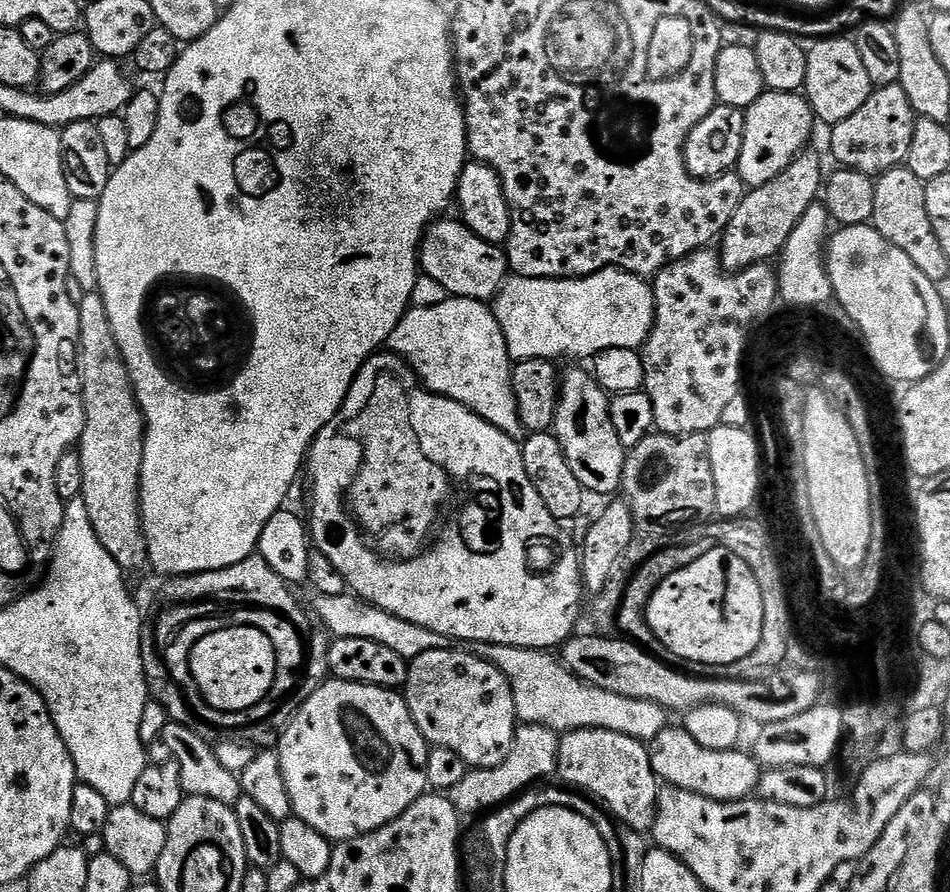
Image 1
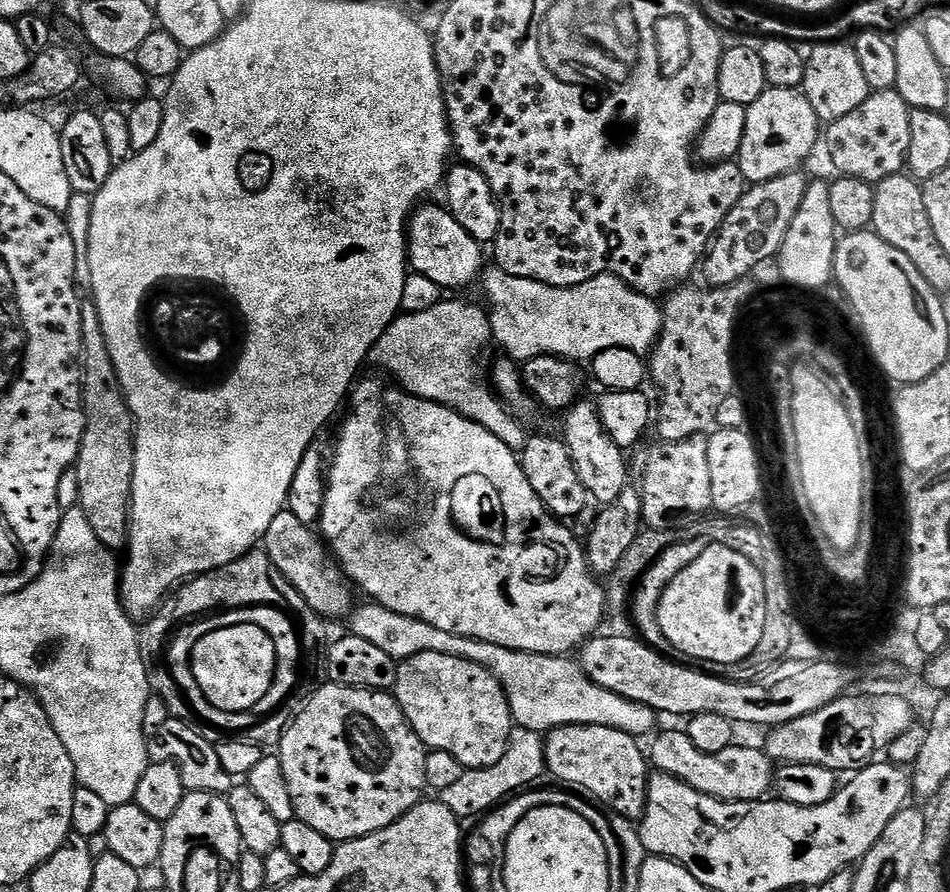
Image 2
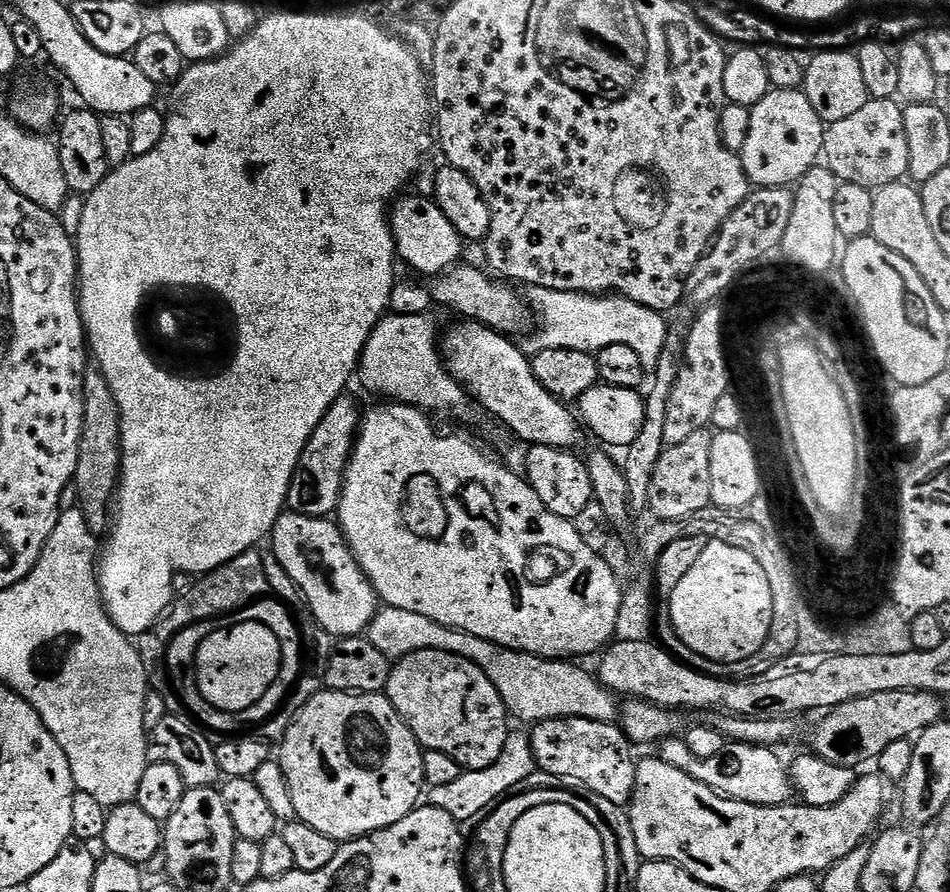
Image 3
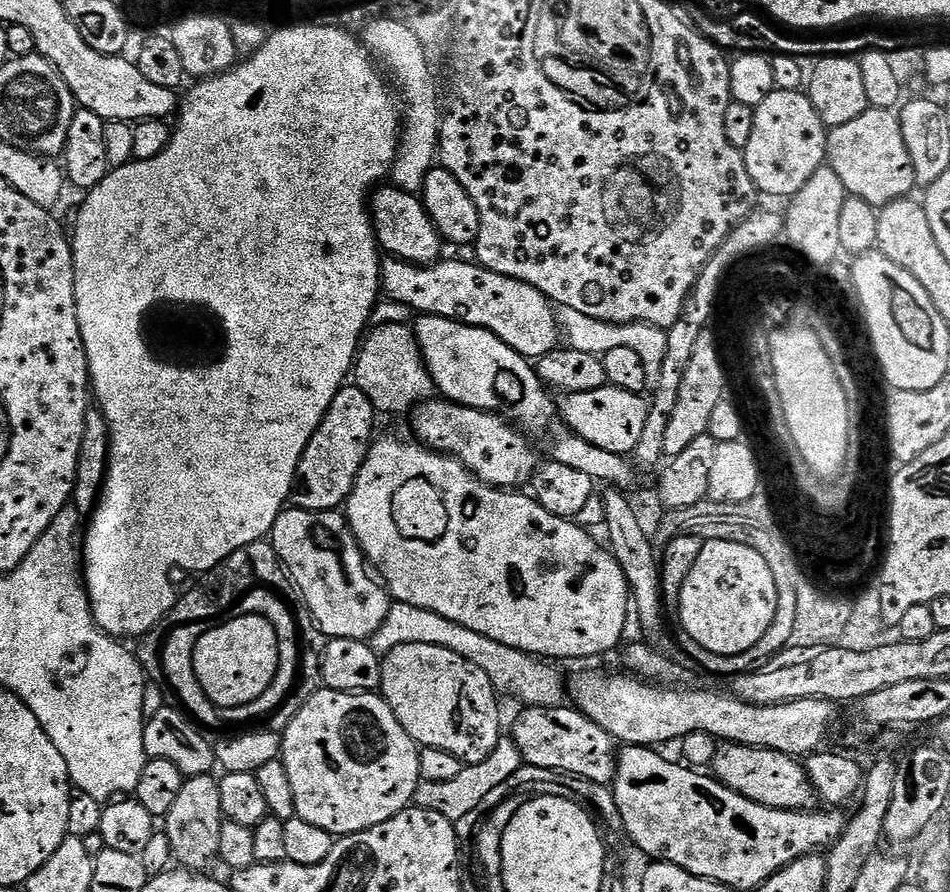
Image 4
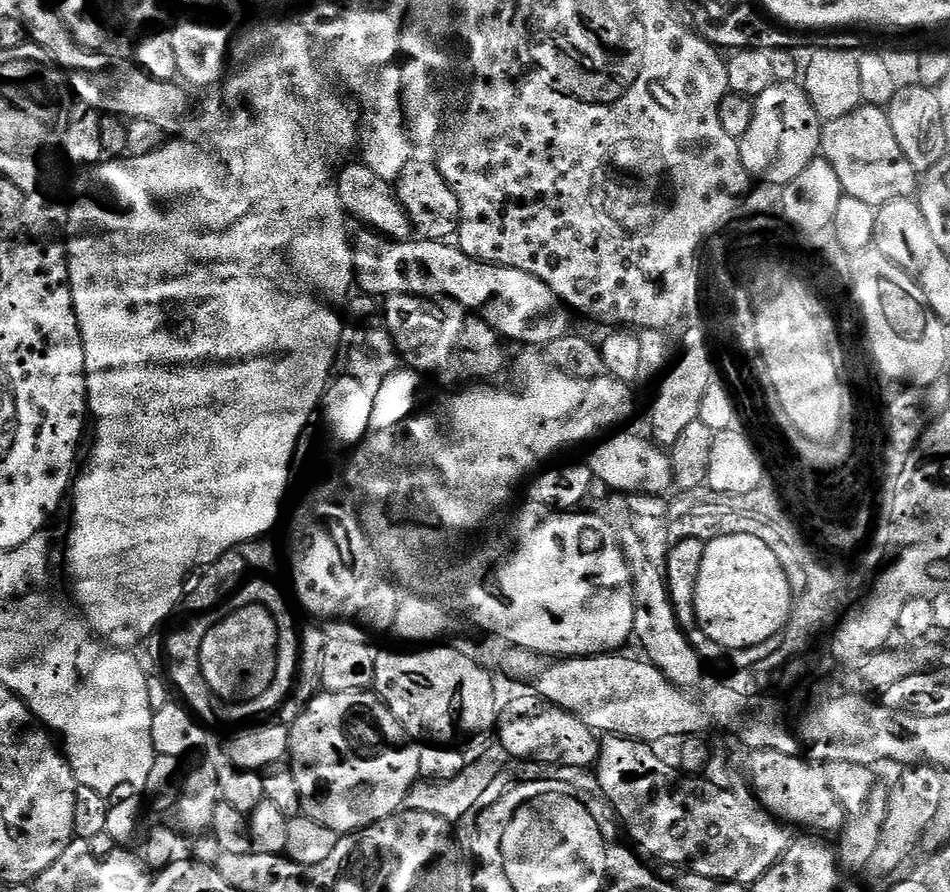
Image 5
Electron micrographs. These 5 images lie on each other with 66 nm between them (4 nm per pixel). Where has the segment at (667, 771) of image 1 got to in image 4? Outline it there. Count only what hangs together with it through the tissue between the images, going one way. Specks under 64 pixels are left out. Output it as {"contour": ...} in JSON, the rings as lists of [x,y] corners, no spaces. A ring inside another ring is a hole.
{"contour":[[[725,743],[717,747],[716,761],[710,765],[715,779],[732,792],[745,796],[750,802],[758,802],[767,808],[787,812],[803,812],[817,803],[816,791],[808,777],[808,769],[795,756],[787,756],[765,748],[747,748],[741,744]]]}

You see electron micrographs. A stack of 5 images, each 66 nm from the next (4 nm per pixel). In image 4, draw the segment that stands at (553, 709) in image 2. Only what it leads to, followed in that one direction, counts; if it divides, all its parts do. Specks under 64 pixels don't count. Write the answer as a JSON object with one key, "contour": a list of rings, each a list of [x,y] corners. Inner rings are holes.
{"contour":[[[393,603],[388,609],[386,622],[372,635],[370,641],[373,650],[381,658],[398,646],[407,644],[421,644],[422,646],[446,646],[446,650],[454,650],[454,654],[462,654],[478,670],[490,678],[501,697],[513,696],[521,700],[529,709],[557,709],[566,700],[566,676],[548,662],[541,662],[531,652],[524,652],[520,648],[502,646],[502,642],[494,642],[494,638],[486,638],[474,630],[466,630],[466,626],[458,626],[450,622],[450,618],[442,618],[442,614],[422,610],[418,606],[406,606]]]}

